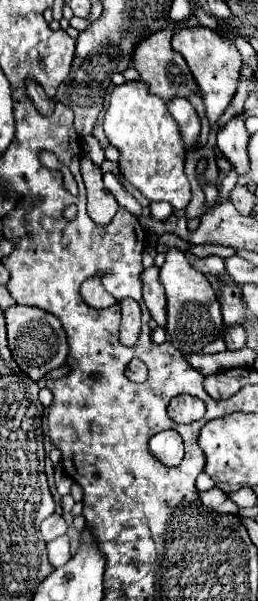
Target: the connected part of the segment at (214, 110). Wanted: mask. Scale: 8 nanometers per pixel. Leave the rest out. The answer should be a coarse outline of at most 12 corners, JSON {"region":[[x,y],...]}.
{"region":[[176,29],[210,127],[240,85],[234,43],[206,29]]}

